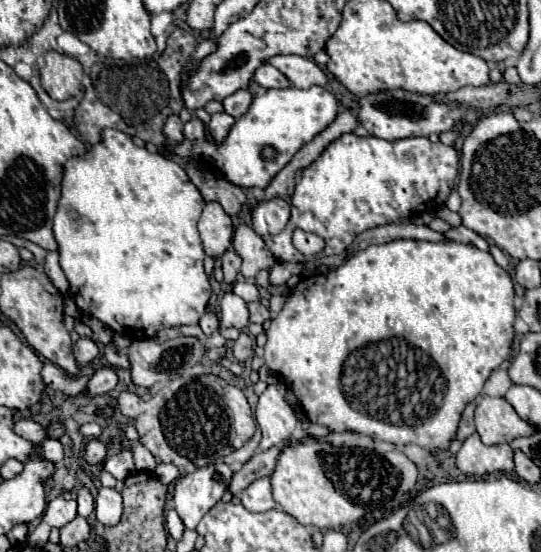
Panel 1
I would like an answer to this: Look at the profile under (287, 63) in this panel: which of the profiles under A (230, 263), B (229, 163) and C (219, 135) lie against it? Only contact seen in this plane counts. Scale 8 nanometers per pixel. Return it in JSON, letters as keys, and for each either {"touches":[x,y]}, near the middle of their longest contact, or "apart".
{"A":"apart","B":{"touches":[309,87]},"C":"apart"}

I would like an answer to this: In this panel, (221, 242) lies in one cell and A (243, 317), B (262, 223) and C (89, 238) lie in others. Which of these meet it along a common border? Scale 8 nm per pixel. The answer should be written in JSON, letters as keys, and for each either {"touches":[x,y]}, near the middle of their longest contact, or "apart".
{"A":"apart","B":"apart","C":{"touches":[198,230]}}

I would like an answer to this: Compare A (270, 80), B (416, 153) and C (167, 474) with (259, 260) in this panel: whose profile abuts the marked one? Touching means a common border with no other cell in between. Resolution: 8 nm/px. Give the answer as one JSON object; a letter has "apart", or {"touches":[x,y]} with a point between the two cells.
{"A":"apart","B":{"touches":[269,249]},"C":"apart"}

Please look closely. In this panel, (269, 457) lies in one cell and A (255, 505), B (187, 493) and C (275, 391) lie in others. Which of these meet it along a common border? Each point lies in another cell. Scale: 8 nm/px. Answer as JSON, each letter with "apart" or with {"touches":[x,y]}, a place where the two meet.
{"A":{"touches":[252,482]},"B":{"touches":[231,481]},"C":{"touches":[271,447]}}

